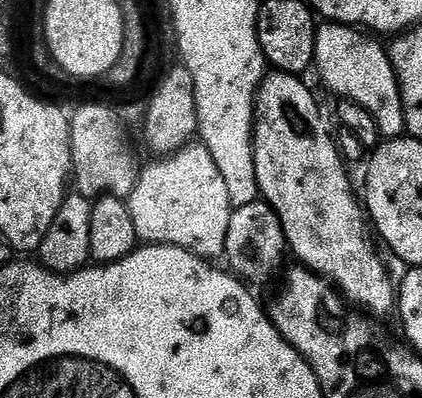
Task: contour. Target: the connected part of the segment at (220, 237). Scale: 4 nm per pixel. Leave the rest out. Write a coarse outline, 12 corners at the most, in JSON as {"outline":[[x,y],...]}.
{"outline":[[203,144],[140,171],[142,243],[226,253],[235,207]]}

